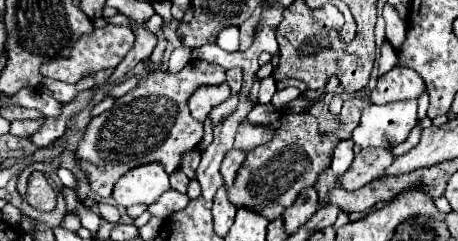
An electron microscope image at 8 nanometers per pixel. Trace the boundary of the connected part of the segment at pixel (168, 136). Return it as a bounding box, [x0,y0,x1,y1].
[76,62,226,198]

